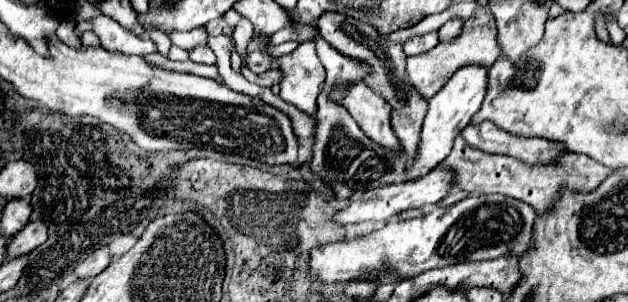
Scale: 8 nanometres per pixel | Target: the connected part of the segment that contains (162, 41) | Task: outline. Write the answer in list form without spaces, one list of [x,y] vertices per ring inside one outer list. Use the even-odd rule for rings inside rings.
[[[150,31],[150,37],[152,37],[152,41],[156,41],[156,45],[158,45],[158,51],[166,57],[168,55],[168,51],[170,51],[170,47],[172,47],[172,43],[170,43],[170,39],[162,33],[162,31]]]

